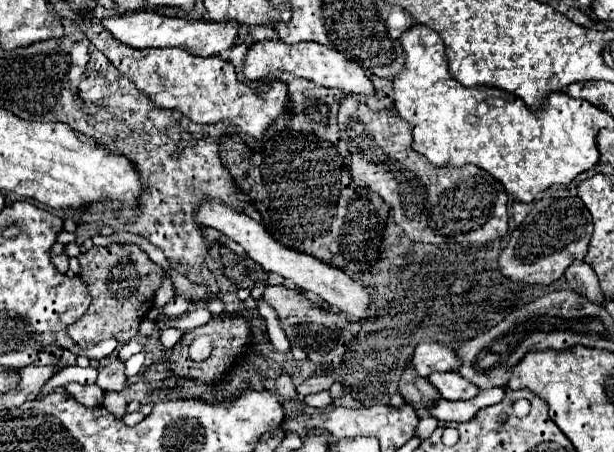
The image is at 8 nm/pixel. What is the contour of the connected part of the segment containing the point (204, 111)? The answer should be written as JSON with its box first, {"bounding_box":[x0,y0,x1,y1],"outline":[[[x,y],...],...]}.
{"bounding_box":[83,17,287,139],"outline":[[[93,17],[83,19],[83,31],[89,41],[155,105],[179,109],[195,123],[227,121],[229,125],[239,127],[241,133],[259,139],[287,105],[285,83],[273,81],[265,89],[251,89],[237,81],[233,65],[221,57],[193,57],[191,53],[185,53],[185,49],[129,49],[129,45],[121,45],[121,41]]]}

